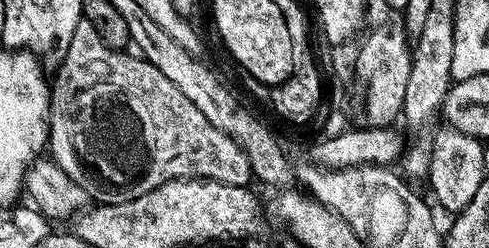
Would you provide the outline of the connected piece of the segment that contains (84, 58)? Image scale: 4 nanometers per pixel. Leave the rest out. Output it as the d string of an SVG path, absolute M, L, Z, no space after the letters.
M85 18L77 21L77 29L73 29L70 39L66 40L65 47L67 47L67 52L63 55L63 64L60 65L55 79L53 75L53 82L50 84L49 155L57 166L65 169L68 177L77 181L77 185L81 185L81 189L85 189L85 193L96 204L133 201L137 197L165 185L170 179L212 179L234 187L247 187L252 182L249 157L245 155L239 142L211 124L209 117L205 117L205 113L201 113L201 109L197 109L197 105L193 105L193 101L189 101L189 97L185 97L185 93L181 93L181 89L171 91L171 99L167 99L169 77L161 77L161 73L152 63L147 62L138 54L126 55L128 53L126 50L105 46L101 37L97 37L97 29L93 29L93 25Z

